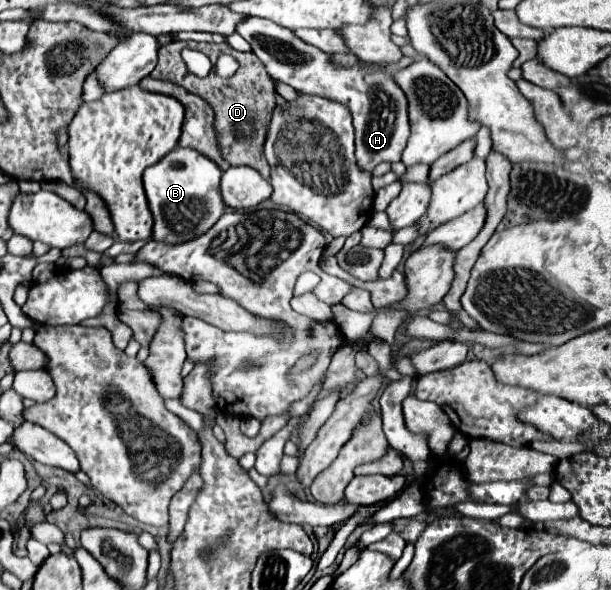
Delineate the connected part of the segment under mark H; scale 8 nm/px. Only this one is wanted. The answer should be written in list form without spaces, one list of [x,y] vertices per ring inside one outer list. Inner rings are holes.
[[[245,17],[241,25],[235,29],[247,43],[251,43],[253,53],[265,65],[267,73],[275,81],[283,81],[297,91],[315,93],[321,97],[329,97],[345,103],[353,113],[355,127],[355,159],[357,165],[371,173],[379,163],[395,163],[401,161],[401,153],[407,145],[409,137],[409,121],[407,121],[407,99],[403,91],[395,85],[393,73],[395,67],[375,71],[369,65],[361,63],[353,69],[337,69],[329,63],[329,57],[303,41],[299,41],[293,31],[279,27],[277,23],[261,17]]]

